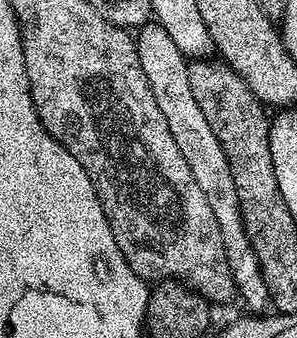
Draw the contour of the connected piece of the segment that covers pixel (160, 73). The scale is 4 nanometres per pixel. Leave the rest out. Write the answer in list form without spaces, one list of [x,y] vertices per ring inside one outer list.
[[[148,23],[138,30],[135,46],[141,59],[141,71],[145,71],[145,79],[149,79],[149,91],[153,91],[153,99],[165,116],[169,131],[172,132],[181,155],[189,165],[189,171],[193,173],[193,179],[197,181],[197,187],[204,192],[209,207],[212,208],[213,217],[217,220],[236,294],[239,299],[243,299],[250,314],[264,314],[270,306],[268,288],[261,275],[257,253],[245,231],[236,183],[224,148],[218,142],[217,135],[213,134],[212,127],[201,112],[200,104],[193,96],[189,84],[189,58],[183,54],[181,47],[177,47],[177,43],[173,43],[169,31],[165,31],[165,27],[157,23]]]

